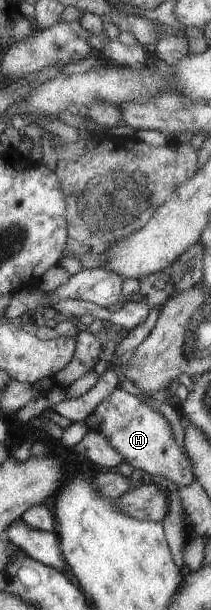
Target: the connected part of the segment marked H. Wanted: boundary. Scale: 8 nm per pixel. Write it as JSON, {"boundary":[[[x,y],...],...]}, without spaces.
{"boundary":[[[115,387],[93,408],[91,414],[96,422],[93,430],[101,433],[121,456],[123,462],[133,468],[141,468],[150,476],[163,476],[177,487],[190,485],[194,481],[194,471],[190,460],[183,456],[171,434],[169,423],[163,415],[149,410],[136,396]]]}

